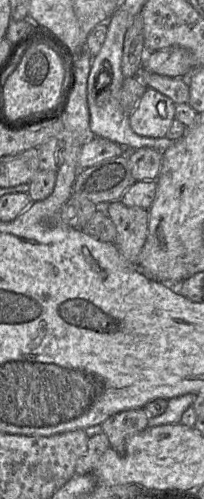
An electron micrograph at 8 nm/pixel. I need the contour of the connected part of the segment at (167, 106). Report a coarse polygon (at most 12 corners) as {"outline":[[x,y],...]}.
{"outline":[[147,88],[129,116],[138,135],[163,138],[175,103]]}

